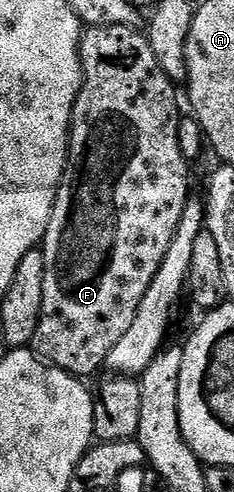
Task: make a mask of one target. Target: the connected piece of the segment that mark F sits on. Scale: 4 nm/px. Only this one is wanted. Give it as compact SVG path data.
M98 26L85 29L80 40L80 63L84 69L84 83L80 86L76 97L76 107L72 109L68 166L64 169L64 178L60 181L60 189L56 192L52 219L42 243L46 260L46 276L42 284L42 317L31 349L49 366L56 366L60 370L65 370L67 374L74 374L84 380L87 379L87 374L94 373L99 366L103 367L107 363L114 344L122 340L122 336L130 329L134 316L138 316L138 306L142 304L142 298L146 296L154 276L158 276L162 260L166 260L166 252L170 249L174 234L178 232L178 222L182 220L182 212L190 197L188 191L190 164L182 156L182 148L178 144L182 111L176 103L177 87L166 76L166 72L162 72L162 64L158 64L158 60L154 57L154 48L150 48L147 37L139 29L130 26Z

